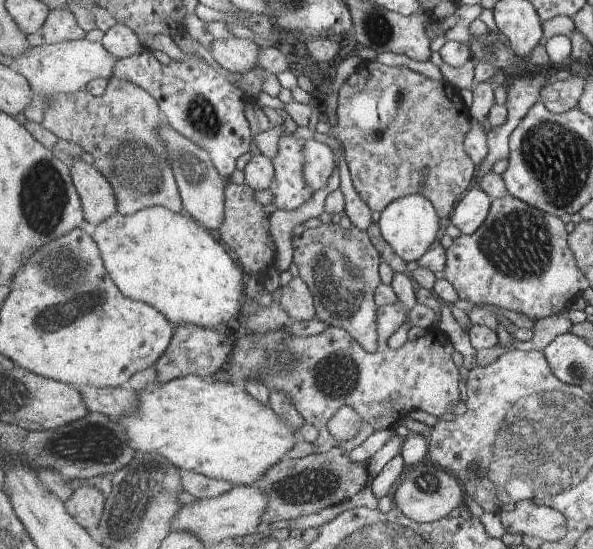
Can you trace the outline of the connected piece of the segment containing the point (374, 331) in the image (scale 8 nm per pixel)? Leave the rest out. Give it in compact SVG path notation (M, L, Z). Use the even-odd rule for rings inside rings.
M323 224L316 228L306 228L299 235L291 234L290 258L298 270L298 276L314 292L313 299L317 306L317 317L325 320L329 326L339 326L360 341L366 350L373 353L378 346L378 313L375 301L376 289L381 285L380 265L382 255L373 245L368 230L361 231L355 224L343 229L339 224Z

